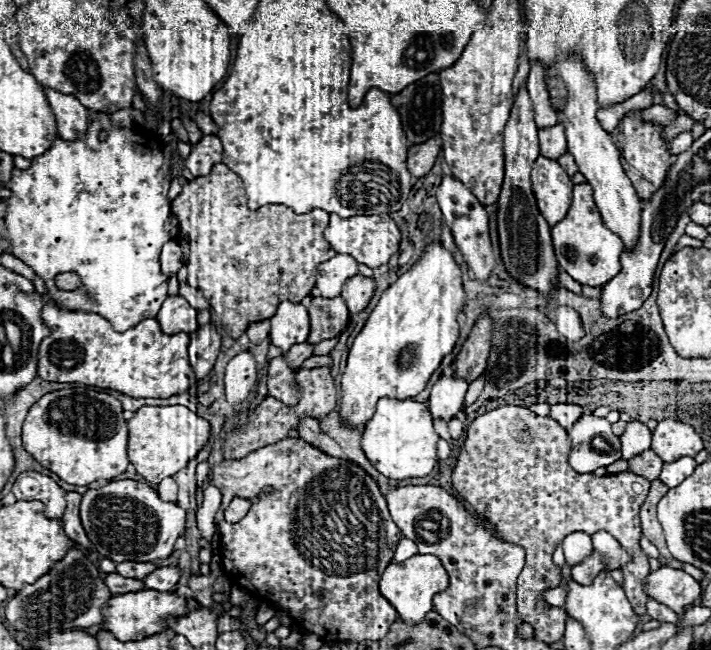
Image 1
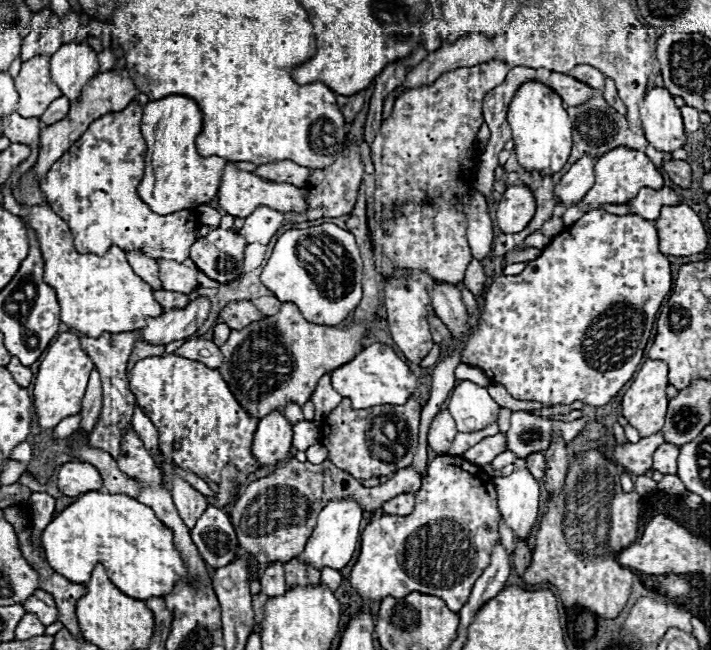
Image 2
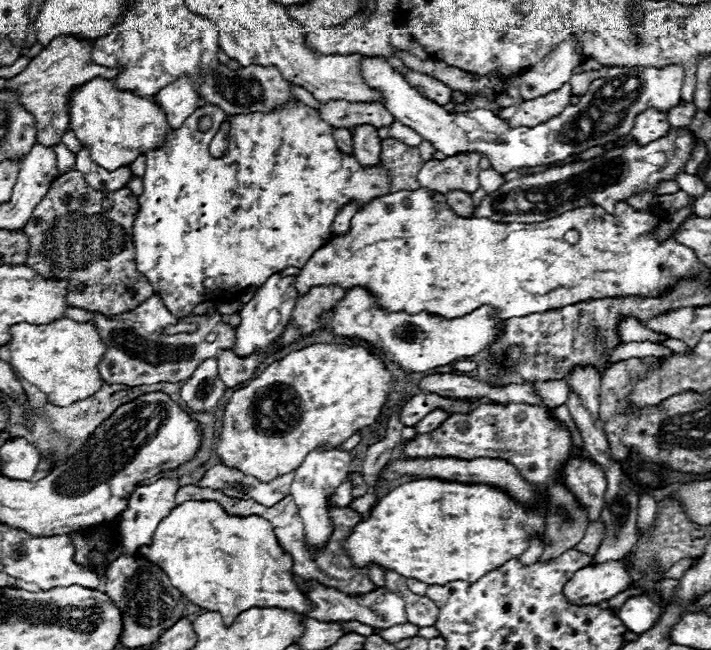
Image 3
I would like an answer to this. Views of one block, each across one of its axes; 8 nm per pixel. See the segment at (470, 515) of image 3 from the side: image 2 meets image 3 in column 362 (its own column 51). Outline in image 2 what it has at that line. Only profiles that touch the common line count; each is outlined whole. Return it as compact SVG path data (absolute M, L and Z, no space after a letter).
M96 490L80 494L74 504L70 504L68 508L64 508L64 510L44 528L44 532L42 532L42 546L44 546L46 560L50 562L50 566L52 566L58 574L62 574L64 578L68 578L70 582L74 582L74 584L88 584L94 566L96 566L96 564L102 564L102 566L110 572L110 580L112 580L126 596L132 596L132 598L138 598L138 600L146 600L146 598L152 598L152 596L168 596L168 594L172 592L174 584L176 584L180 578L186 578L186 564L184 564L180 552L178 552L178 550L174 548L174 544L172 544L172 532L154 516L154 510L152 510L152 508L140 504L136 498L130 498L130 496L126 496L126 494L108 494L108 492L96 492Z

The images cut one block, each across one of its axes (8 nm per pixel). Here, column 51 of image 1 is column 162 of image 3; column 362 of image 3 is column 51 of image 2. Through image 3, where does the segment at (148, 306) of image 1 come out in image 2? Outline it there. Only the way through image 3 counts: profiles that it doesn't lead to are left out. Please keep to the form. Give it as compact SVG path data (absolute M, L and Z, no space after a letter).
M138 102L94 120L70 150L52 164L50 172L40 182L40 190L52 210L68 222L74 246L80 254L92 252L102 256L112 244L118 244L126 252L142 250L154 260L168 258L184 262L196 240L194 226L198 226L198 212L180 210L160 216L138 198L136 186L144 174L146 152L146 142L140 134L140 120L142 106Z

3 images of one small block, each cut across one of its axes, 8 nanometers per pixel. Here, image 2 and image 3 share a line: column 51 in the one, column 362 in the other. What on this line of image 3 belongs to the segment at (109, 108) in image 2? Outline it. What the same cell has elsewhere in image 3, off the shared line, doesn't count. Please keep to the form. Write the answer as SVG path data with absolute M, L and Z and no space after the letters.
M362 124L354 132L354 158L364 168L372 168L380 162L380 138L376 128L370 124Z

